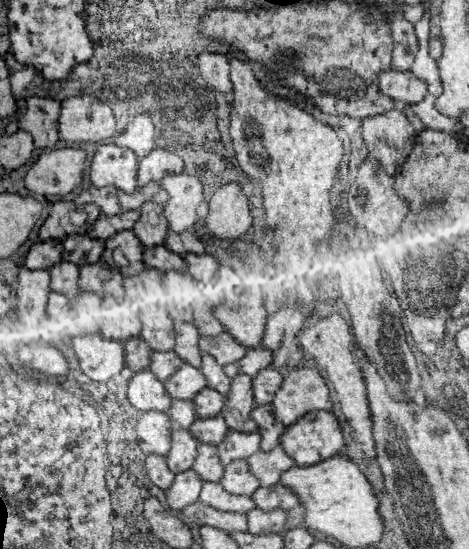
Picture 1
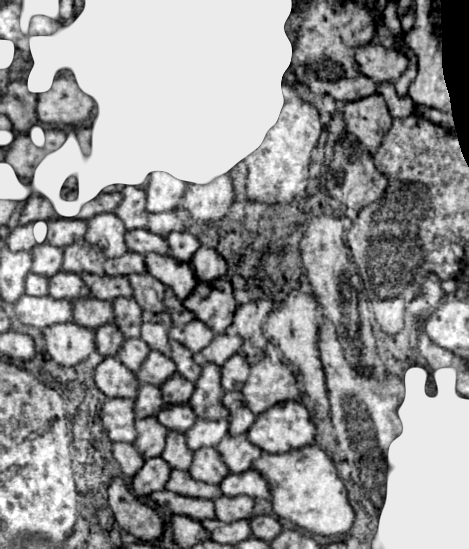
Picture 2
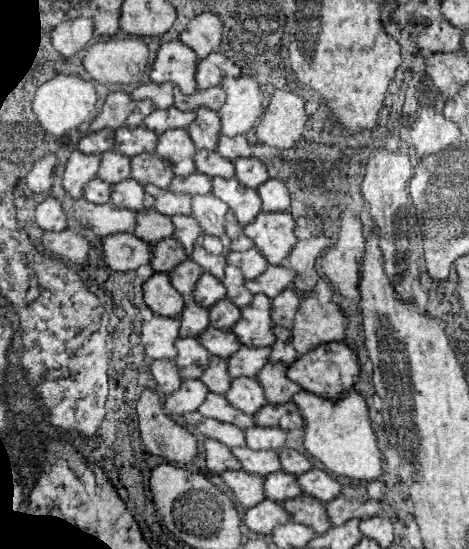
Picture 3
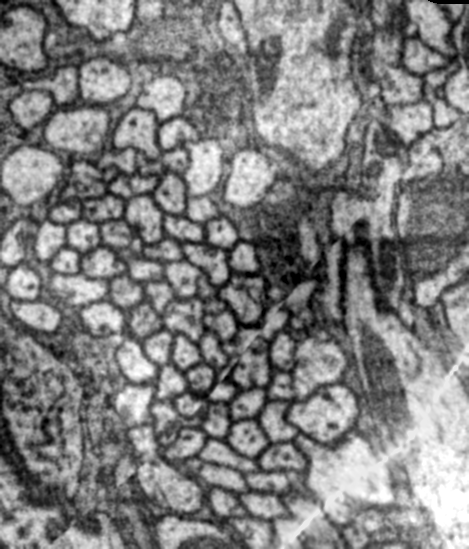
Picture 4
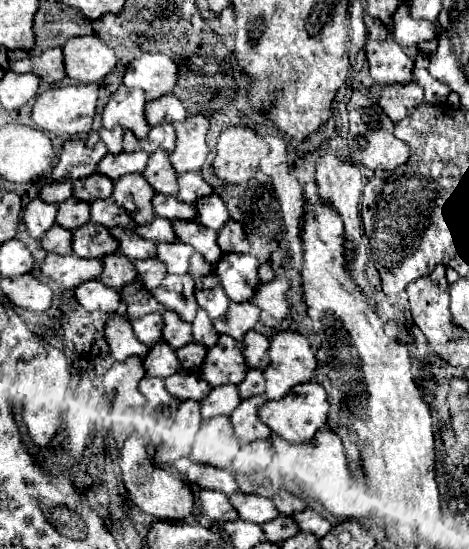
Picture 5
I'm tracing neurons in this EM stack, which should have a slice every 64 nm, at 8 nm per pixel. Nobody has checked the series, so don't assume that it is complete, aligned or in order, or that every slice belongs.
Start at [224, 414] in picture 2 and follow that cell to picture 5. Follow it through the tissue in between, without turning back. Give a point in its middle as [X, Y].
[225, 364]

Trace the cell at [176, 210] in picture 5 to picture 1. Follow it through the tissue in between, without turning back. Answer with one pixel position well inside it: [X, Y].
[160, 259]

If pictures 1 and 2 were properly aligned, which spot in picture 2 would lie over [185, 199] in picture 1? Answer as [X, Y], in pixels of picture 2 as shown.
[163, 184]

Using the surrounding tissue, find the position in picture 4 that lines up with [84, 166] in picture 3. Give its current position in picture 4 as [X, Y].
[48, 239]

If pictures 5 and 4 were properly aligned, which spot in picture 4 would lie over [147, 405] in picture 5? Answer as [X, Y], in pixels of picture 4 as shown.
[160, 422]

